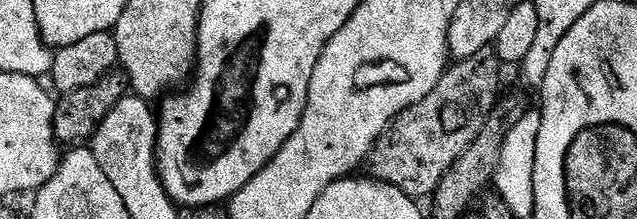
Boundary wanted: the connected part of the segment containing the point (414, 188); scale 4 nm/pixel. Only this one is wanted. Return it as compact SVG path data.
M486 46L477 56L458 59L448 65L441 76L437 88L425 96L425 100L417 100L405 112L401 112L387 125L387 131L376 140L371 149L369 161L365 170L376 182L384 182L401 192L405 196L416 200L430 199L442 182L442 178L457 163L458 157L477 140L477 136L485 128L489 116L500 101L499 81L503 78L504 67L495 54L494 46Z

